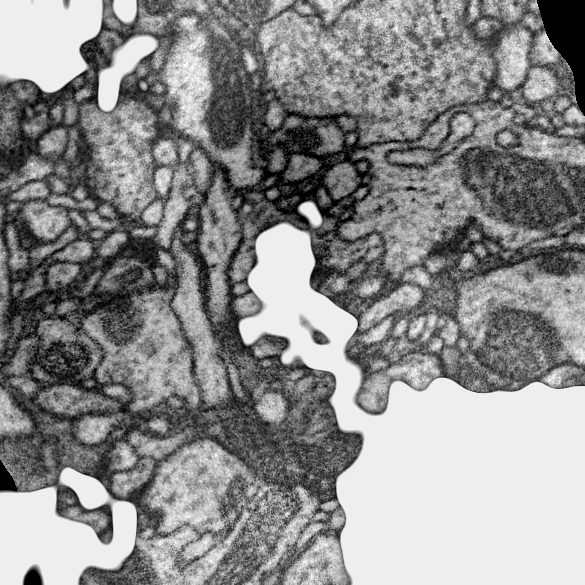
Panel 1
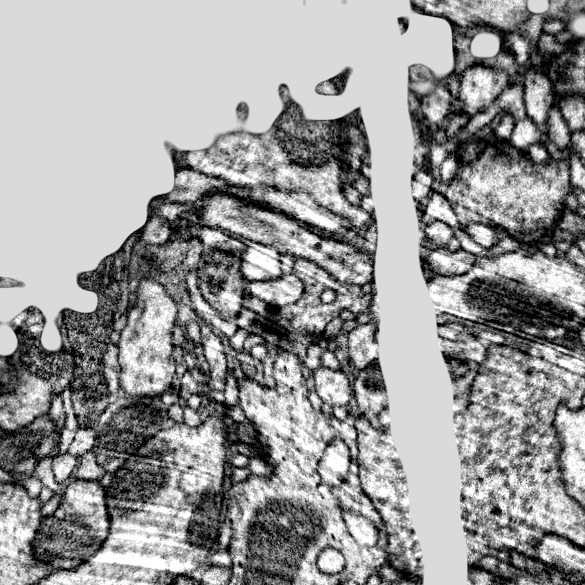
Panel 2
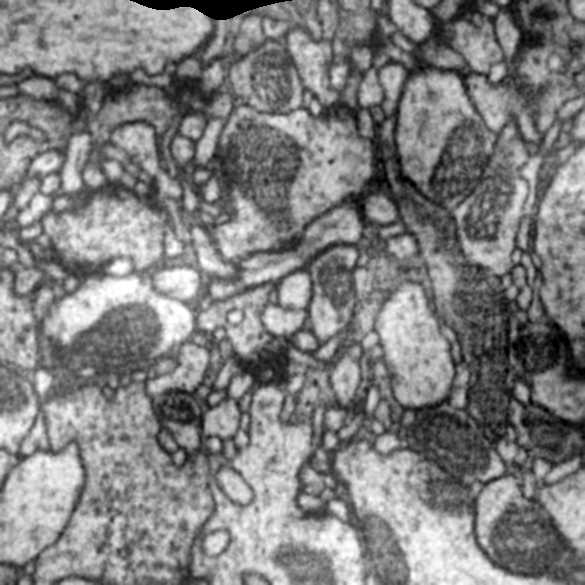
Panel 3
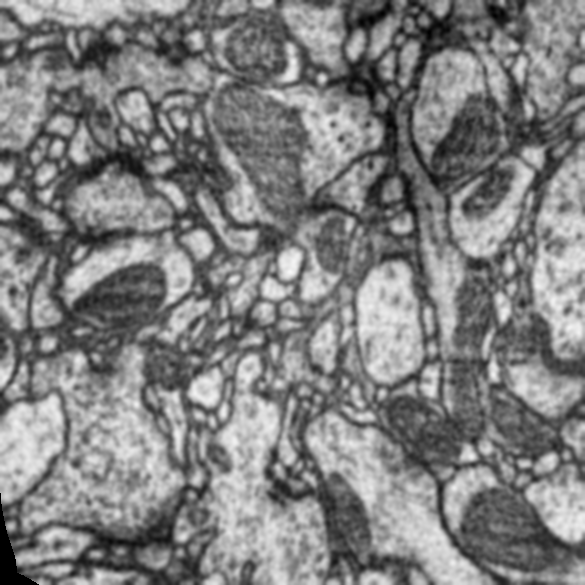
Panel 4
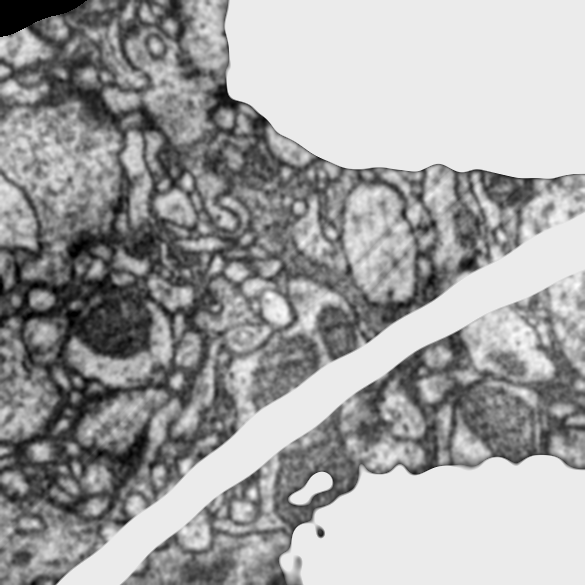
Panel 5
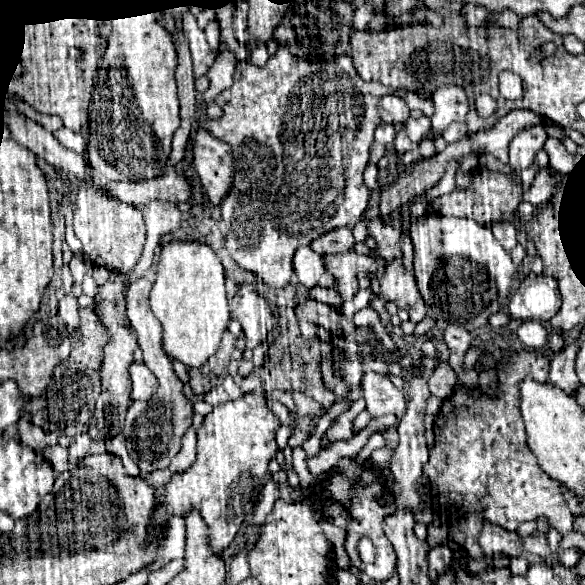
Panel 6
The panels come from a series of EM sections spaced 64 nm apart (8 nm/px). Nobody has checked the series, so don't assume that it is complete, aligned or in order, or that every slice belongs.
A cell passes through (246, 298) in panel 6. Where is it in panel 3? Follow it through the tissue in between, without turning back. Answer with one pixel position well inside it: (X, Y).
(345, 376)

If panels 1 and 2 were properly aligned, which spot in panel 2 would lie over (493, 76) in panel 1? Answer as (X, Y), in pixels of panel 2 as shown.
(406, 581)

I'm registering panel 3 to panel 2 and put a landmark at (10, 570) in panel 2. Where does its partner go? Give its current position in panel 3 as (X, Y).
(572, 561)

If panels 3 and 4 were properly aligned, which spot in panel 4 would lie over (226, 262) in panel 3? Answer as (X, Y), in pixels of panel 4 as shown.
(234, 226)

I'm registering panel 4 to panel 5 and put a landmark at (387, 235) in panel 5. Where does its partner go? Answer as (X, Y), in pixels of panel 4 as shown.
(396, 321)

